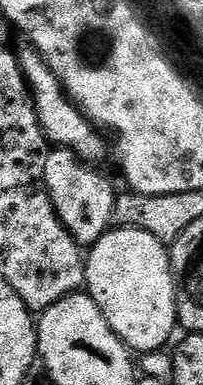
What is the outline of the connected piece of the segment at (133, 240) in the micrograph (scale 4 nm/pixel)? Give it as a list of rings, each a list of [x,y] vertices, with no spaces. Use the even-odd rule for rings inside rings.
[[[111,227],[109,232],[97,240],[86,256],[85,291],[94,299],[96,306],[104,314],[108,326],[119,336],[122,343],[135,353],[156,352],[167,347],[174,328],[179,327],[176,310],[176,290],[174,275],[170,269],[170,253],[167,245],[152,238],[139,228]]]

